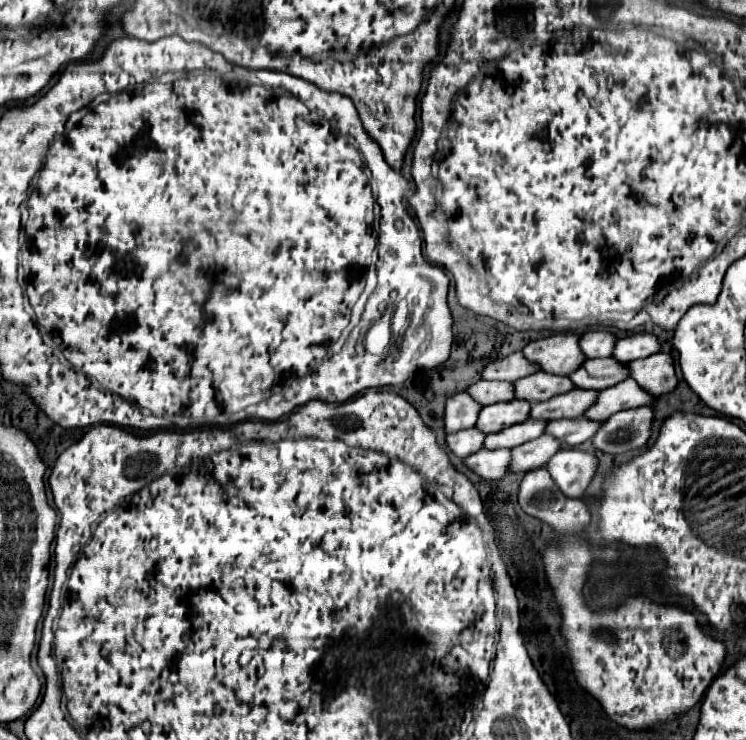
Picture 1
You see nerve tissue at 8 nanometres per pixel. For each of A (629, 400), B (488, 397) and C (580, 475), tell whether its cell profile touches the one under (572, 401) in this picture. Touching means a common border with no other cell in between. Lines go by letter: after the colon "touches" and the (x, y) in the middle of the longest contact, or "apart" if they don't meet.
A: touches (589, 405)
B: apart
C: apart

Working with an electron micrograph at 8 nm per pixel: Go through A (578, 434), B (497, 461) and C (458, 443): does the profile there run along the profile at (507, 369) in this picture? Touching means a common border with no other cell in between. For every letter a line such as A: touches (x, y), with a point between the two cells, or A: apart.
A: apart
B: apart
C: apart

